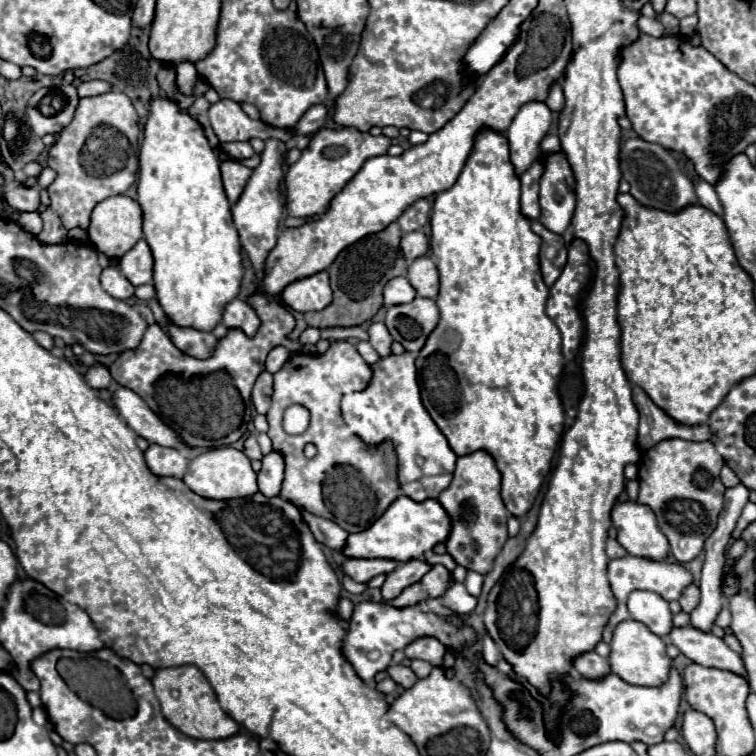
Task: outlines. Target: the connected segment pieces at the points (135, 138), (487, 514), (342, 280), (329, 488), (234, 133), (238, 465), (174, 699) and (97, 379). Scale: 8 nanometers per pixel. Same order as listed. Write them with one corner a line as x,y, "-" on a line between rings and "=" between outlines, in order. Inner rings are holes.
109,91
95,97
83,97
75,111
75,119
59,133
59,141
49,149
49,167
57,171
57,179
49,185
51,207
61,217
67,229
89,227
93,207
111,197
125,193
135,177
139,165
139,115
121,91
=
475,451
459,457
451,485
439,495
439,503
451,519
451,531
445,541
447,553
457,565
477,571
481,575
493,569
493,561
507,541
507,509
501,499
501,473
497,471
491,455
=
391,223
387,229
367,235
361,241
343,249
333,265
327,269
333,289
333,303
321,311
305,313
305,321
311,327
351,327
363,325
381,309
381,289
383,283
397,275
407,275
407,261
401,255
401,237
403,231
397,223
=
333,341
325,353
317,355
295,353
273,375
273,403
267,411
267,435
273,441
273,449
281,453
285,461
281,497
325,519
331,519
347,533
365,531
401,495
393,445
387,441
381,445
363,443
349,431
341,417
341,395
345,391
365,389
371,377
371,365
363,361
355,345
349,341
-
291,405
303,405
311,413
311,423
301,435
287,435
283,431
281,419
285,409
-
307,443
313,443
317,447
317,457
307,459
303,455
303,447
=
219,99
209,107
209,121
219,137
219,141
249,141
253,137
259,139
281,139
289,141
293,133
289,129
269,127
261,119
249,119
237,101
=
231,446
210,449
207,453
195,457
187,467
183,483
199,497
219,499
219,501
249,497
257,493
257,475
251,469
251,461
245,457
243,451
237,451
=
181,665
181,667
157,669
151,683
167,721
185,735
195,739
225,739
239,731
239,725
221,711
213,687
207,683
207,679
197,667
=
95,365
95,367
91,367
91,369
87,371
85,381
87,381
93,389
107,389
109,383
111,383
111,375
109,375
107,367

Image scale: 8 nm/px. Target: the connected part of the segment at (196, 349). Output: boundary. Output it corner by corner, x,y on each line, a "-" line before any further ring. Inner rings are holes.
169,323
169,335
177,349
185,351
185,355
193,355
195,359
207,359
213,355
213,347
217,347
217,337
213,333
203,333
191,327
177,327

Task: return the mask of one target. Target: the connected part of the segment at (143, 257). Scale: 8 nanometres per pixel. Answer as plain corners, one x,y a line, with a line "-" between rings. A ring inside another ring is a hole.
145,239
137,241
133,249
129,249
123,257
121,257
121,271
123,275
129,279
131,285
145,285
151,283
153,277
153,257
151,257
151,249
147,245

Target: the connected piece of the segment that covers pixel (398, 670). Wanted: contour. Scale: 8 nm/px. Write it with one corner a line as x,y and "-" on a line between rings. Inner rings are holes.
389,665
389,667
387,667
387,673
389,673
389,677
391,677
395,683
399,683
403,689
413,687
413,683
417,681
415,673
413,673
409,667
405,667
405,665

